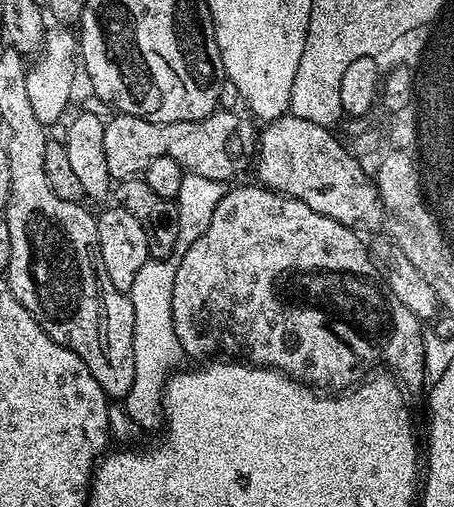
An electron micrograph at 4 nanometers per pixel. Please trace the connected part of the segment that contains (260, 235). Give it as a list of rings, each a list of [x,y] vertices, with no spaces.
[[[267,187],[225,190],[210,229],[180,259],[178,277],[174,277],[174,333],[208,331],[206,357],[219,356],[219,351],[241,351],[247,362],[283,371],[317,389],[351,388],[379,363],[384,369],[392,366],[405,388],[424,387],[422,321],[391,292],[359,238],[353,228]]]

